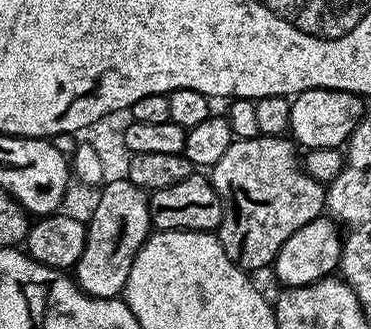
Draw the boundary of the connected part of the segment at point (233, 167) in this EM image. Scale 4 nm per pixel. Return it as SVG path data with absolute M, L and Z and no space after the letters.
M259 134L254 139L233 138L230 149L210 168L210 178L224 207L218 228L222 249L226 249L226 257L230 257L234 265L249 273L262 270L267 263L268 266L275 264L278 249L282 249L286 240L326 211L325 184L314 181L314 177L304 171L297 144L288 137Z

